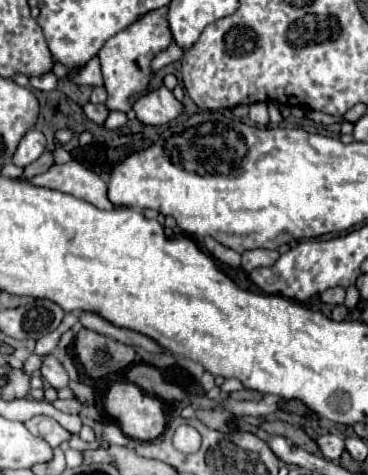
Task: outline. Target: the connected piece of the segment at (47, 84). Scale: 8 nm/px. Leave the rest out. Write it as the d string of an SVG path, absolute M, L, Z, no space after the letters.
M47 72L47 74L43 74L43 76L31 78L31 86L37 88L37 90L43 90L43 92L55 90L55 88L57 88L57 82L59 82L59 78L57 78L53 72Z

